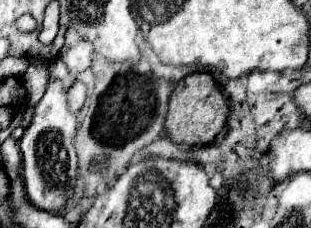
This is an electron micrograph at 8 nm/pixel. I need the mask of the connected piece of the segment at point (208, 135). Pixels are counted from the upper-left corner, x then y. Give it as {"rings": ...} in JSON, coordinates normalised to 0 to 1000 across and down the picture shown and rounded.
{"rings":[[[614,320],[582,346],[550,417],[543,443],[543,504],[537,504],[537,583],[563,627],[601,636],[672,636],[711,583],[736,513],[736,452],[717,417],[711,382],[672,320]]]}

